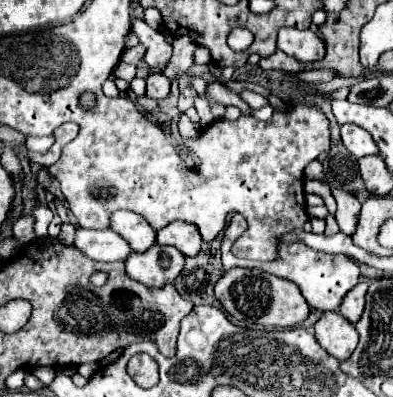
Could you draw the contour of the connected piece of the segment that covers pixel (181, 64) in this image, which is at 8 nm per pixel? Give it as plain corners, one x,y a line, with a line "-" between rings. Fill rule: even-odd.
178,36
174,38
174,54
172,60
168,64
168,68
164,70
164,74
170,80
176,80
182,72
188,72
188,68
192,66
192,56
196,50
196,44
190,40
190,36

